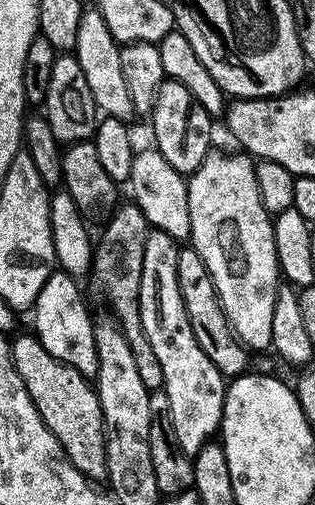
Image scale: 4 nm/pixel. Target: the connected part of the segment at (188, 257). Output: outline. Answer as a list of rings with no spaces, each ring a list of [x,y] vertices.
[[[191,244],[185,245],[178,252],[178,292],[182,292],[182,300],[186,308],[186,316],[190,320],[190,328],[194,328],[194,340],[202,347],[202,352],[214,360],[214,368],[218,368],[225,376],[239,376],[249,369],[249,351],[236,340],[236,334],[230,328],[226,316],[220,307],[214,284],[208,275],[206,264],[198,256]]]

